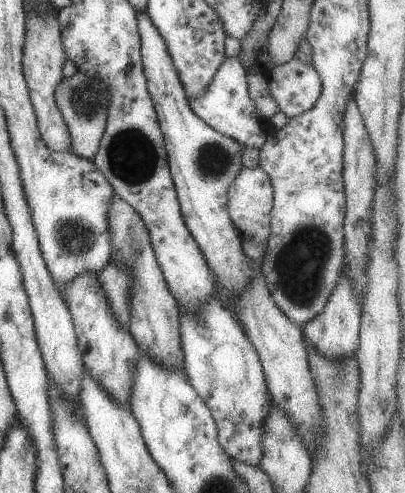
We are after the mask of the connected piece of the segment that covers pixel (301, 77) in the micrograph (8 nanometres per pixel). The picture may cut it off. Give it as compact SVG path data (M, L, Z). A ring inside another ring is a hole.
M293 57L283 64L273 65L267 73L268 92L287 119L295 118L313 108L320 98L321 82L311 64L303 64Z

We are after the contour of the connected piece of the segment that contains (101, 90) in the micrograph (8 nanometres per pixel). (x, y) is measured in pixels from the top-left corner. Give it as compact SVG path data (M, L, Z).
M75 72L69 78L59 80L54 91L54 102L67 126L71 147L76 156L91 160L96 154L97 148L105 129L107 106L109 106L109 90L103 82L97 78L86 79L85 74Z

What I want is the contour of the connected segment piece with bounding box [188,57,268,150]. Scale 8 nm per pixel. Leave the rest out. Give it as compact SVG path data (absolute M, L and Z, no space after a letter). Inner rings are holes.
M225 57L213 78L209 80L209 84L205 86L205 90L197 98L188 100L188 104L191 111L201 118L204 124L241 145L259 150L267 140L268 121L259 118L253 108L246 86L246 73L237 57Z

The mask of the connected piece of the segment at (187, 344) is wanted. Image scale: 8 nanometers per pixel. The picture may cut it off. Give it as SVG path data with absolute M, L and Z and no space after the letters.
M207 295L194 309L179 305L179 348L183 352L187 380L213 418L218 431L217 442L221 448L233 460L243 462L247 466L261 466L260 434L263 432L260 432L260 426L263 426L263 418L267 416L267 408L271 406L272 399L267 391L257 352L244 336L238 322L231 318L231 313L214 295Z

